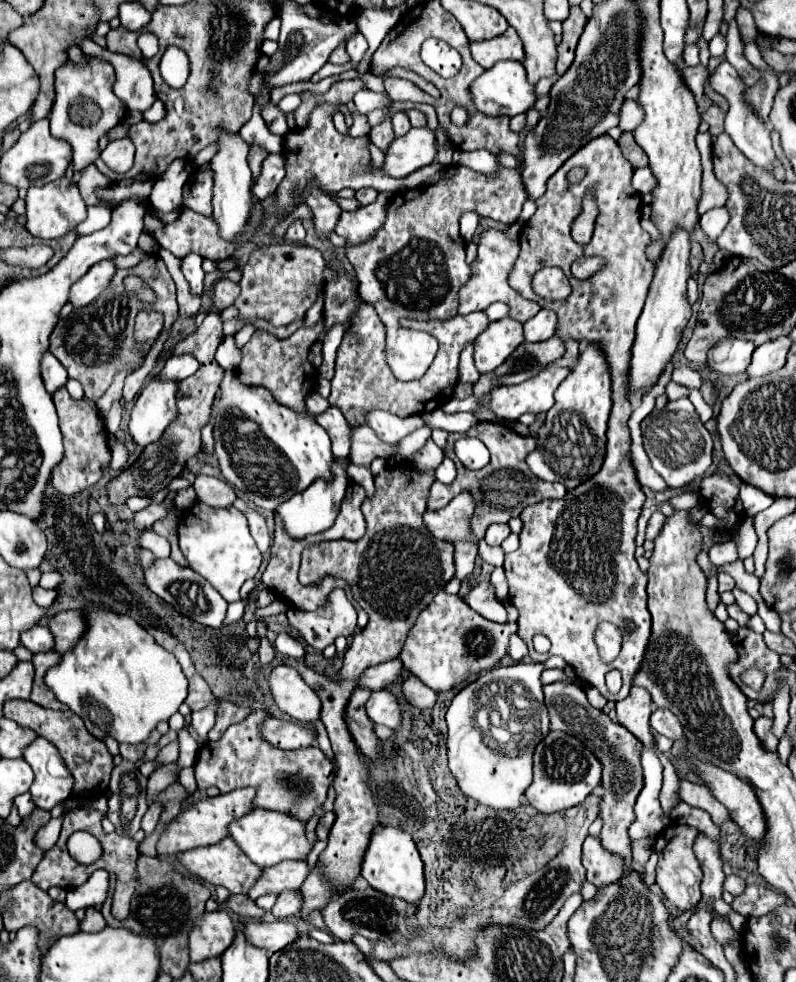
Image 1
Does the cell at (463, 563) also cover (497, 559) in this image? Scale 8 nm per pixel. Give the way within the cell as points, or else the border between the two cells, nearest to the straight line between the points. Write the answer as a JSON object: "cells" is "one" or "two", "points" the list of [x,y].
{"cells":"two","points":[[475,542],[478,548],[478,557]]}

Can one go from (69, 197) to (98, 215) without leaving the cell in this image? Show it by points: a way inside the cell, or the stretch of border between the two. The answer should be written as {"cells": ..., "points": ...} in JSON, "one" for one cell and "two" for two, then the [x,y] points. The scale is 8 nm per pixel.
{"cells":"two","points":[[74,231],[74,229],[78,227],[78,225],[81,222],[83,222],[83,220],[85,220],[85,218],[87,217],[88,206]]}

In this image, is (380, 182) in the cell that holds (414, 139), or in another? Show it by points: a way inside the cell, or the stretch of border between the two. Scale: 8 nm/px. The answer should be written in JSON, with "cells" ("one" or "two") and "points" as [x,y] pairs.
{"cells":"two","points":[[381,169],[386,175],[396,179],[403,179],[436,161]]}

